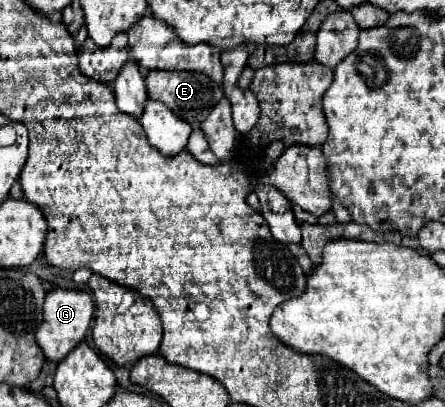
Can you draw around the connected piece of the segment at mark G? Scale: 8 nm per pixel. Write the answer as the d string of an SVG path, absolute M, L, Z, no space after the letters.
M54 287L46 293L42 311L44 311L44 319L42 319L40 327L36 329L34 337L36 337L36 343L42 347L46 359L58 363L58 359L66 357L86 337L86 331L88 331L92 315L94 315L94 301L88 291Z

